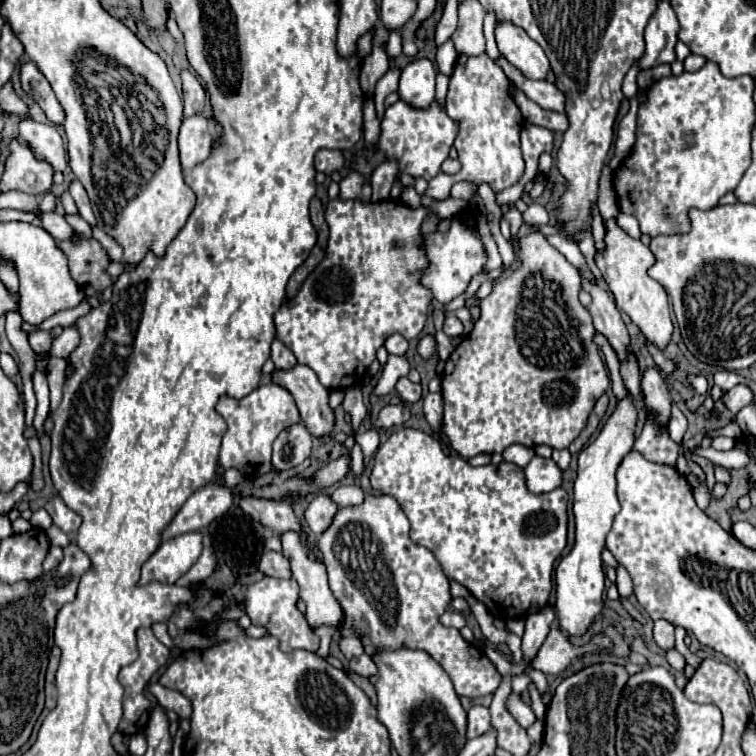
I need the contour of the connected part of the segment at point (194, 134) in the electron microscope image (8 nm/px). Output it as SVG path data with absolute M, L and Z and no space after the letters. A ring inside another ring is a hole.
M193 115L181 123L179 153L183 169L191 169L205 161L213 149L213 135L207 131L207 117Z

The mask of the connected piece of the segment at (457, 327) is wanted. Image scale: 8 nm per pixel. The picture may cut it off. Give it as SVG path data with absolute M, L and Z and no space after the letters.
M449 315L443 323L443 331L445 331L445 335L461 335L463 333L463 323L455 315Z

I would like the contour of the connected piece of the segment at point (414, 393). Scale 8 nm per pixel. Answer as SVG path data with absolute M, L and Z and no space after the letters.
M401 377L397 381L397 393L401 395L403 403L417 403L421 399L421 385L411 383L407 377Z

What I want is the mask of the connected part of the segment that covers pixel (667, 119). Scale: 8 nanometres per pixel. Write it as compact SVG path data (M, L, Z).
M707 61L699 71L695 73L681 73L679 77L671 75L667 79L661 79L657 81L653 87L651 87L651 93L647 93L647 101L645 105L639 107L639 119L637 119L637 141L633 145L633 151L631 155L623 161L623 165L615 171L615 191L617 191L617 203L619 203L619 209L623 213L629 213L629 215L635 215L639 225L641 225L641 233L647 233L651 237L657 237L657 235L669 235L669 233L687 233L689 225L687 225L687 211L691 207L697 207L697 209L711 209L717 205L717 201L727 193L727 191L733 191L735 185L739 183L741 175L745 173L745 169L751 165L751 129L755 125L755 103L753 103L753 89L755 89L755 83L751 77L747 75L741 75L741 77L725 77L721 71L719 71L719 65L715 65L713 61Z

